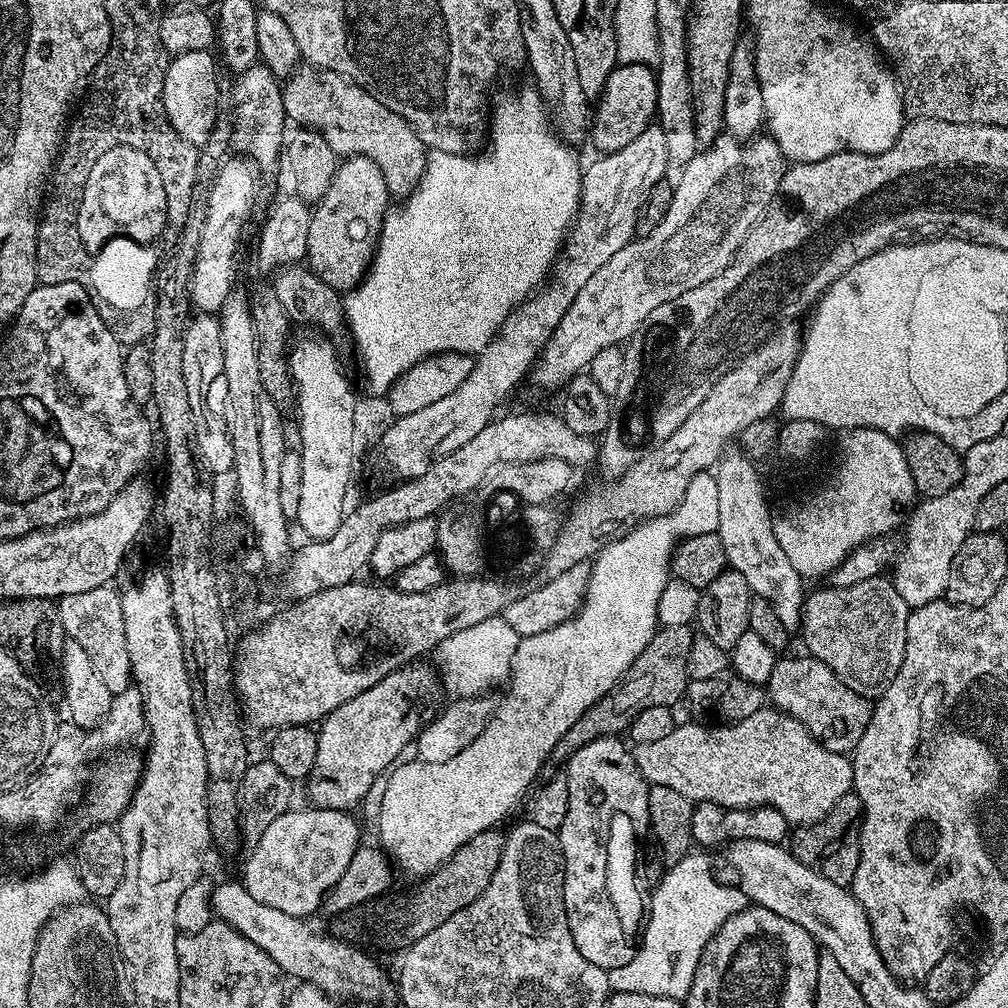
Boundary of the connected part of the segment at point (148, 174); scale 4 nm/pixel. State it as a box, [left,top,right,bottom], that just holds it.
[80,144,168,254]

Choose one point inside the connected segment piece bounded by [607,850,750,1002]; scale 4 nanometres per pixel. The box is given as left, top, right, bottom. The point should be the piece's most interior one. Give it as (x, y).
(688, 905)

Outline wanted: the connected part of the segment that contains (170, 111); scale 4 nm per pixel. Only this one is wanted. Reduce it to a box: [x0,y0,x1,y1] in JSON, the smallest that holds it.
[164,51,220,146]

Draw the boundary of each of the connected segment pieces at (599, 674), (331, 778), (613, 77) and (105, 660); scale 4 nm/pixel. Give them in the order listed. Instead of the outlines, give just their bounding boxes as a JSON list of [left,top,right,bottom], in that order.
[[379,474,718,878],[306,662,442,809],[590,62,658,152],[58,586,134,694]]

